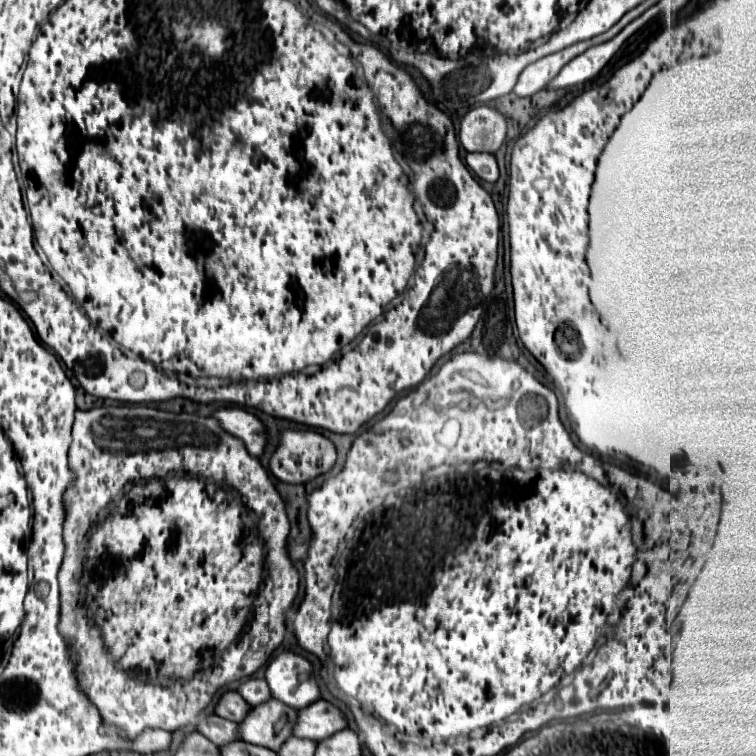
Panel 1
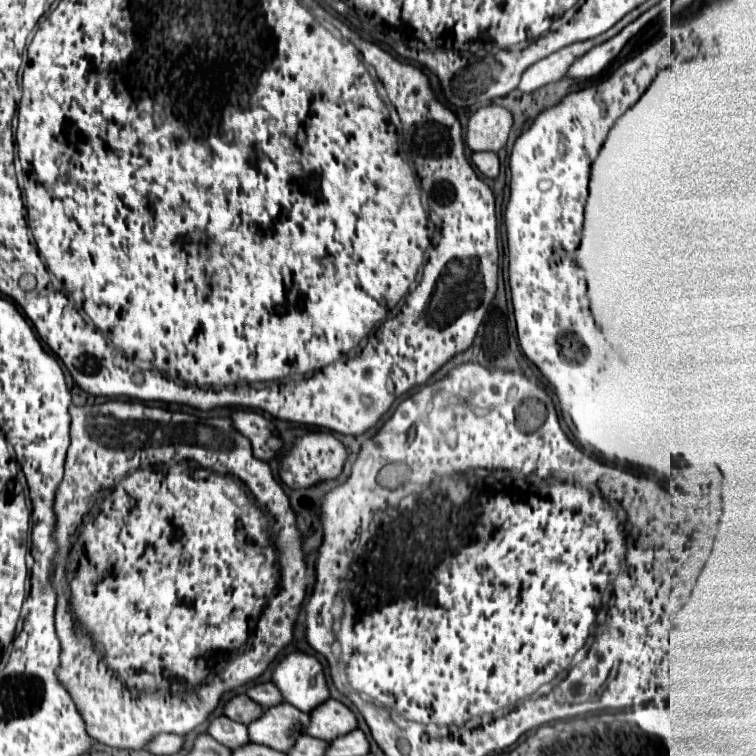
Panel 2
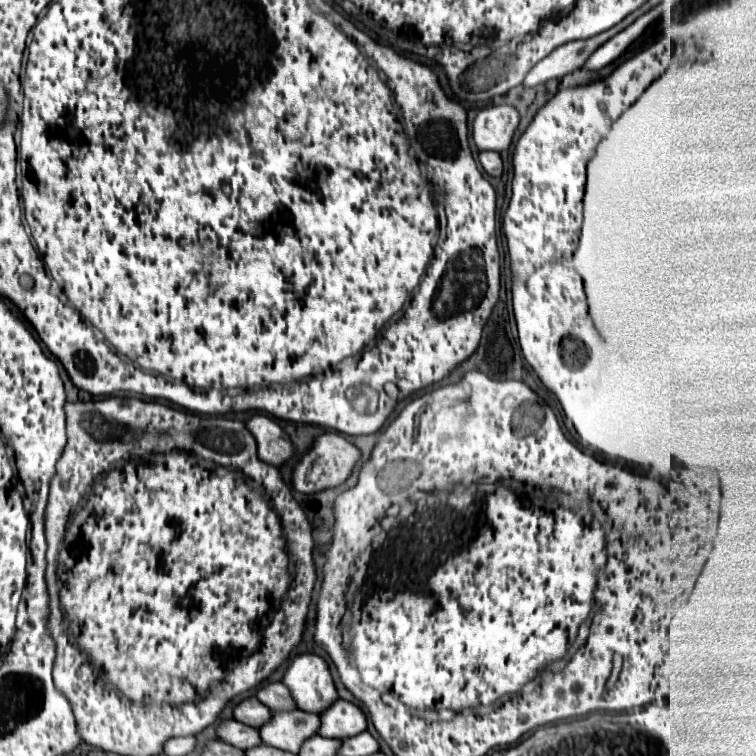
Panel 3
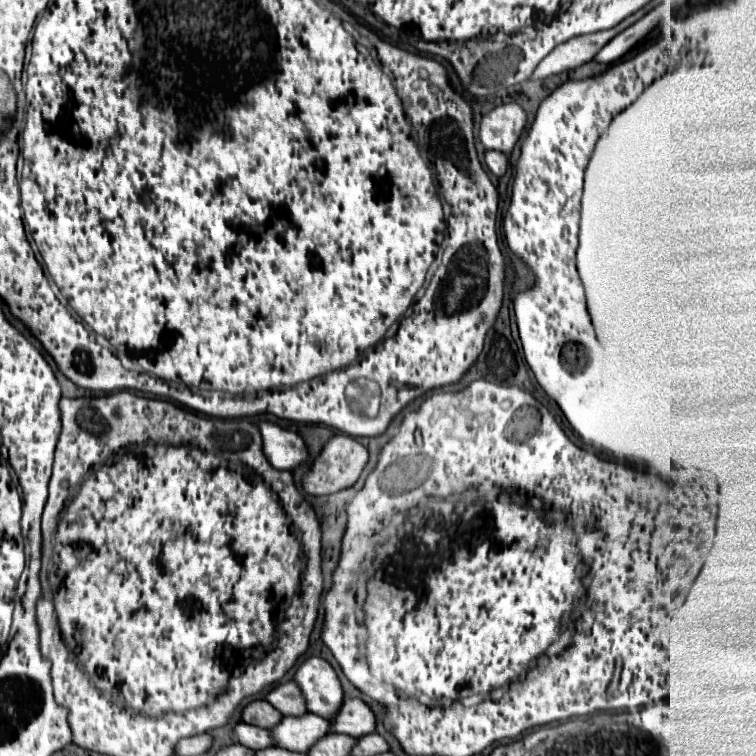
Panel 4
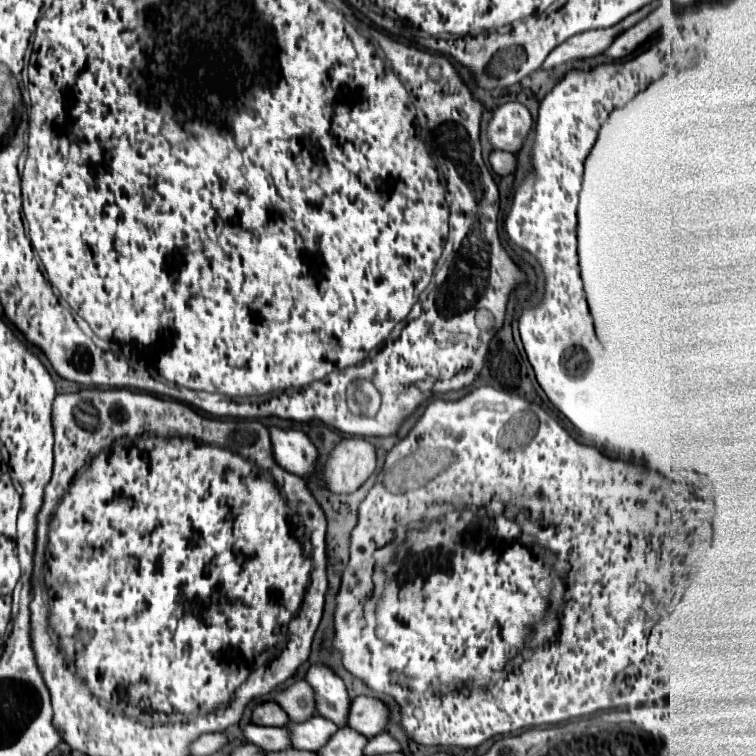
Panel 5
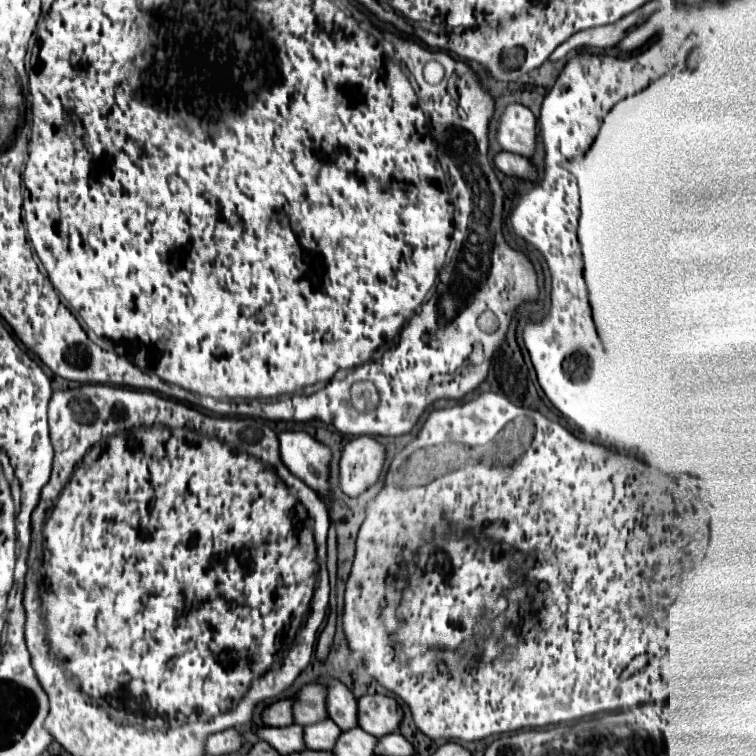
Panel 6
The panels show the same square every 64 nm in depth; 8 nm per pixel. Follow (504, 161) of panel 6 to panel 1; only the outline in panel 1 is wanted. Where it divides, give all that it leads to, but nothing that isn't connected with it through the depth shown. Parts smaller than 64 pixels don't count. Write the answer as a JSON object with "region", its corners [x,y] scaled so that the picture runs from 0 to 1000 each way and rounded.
{"region":[[[616,204],[619,222],[640,241],[656,241],[659,238],[659,217],[651,204]]]}

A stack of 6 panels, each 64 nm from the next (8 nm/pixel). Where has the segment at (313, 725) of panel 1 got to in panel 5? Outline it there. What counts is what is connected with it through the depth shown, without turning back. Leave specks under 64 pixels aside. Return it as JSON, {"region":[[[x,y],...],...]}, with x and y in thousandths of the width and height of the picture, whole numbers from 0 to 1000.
{"region":[[[474,921],[466,926],[460,952],[458,952],[460,963],[489,976],[503,971],[511,955],[513,955],[513,939],[505,929],[487,921]]]}

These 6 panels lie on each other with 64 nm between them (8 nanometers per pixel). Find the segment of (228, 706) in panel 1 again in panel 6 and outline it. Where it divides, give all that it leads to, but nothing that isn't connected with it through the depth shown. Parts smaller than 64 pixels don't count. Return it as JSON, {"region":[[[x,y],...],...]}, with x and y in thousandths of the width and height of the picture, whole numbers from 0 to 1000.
{"region":[[[368,926],[347,939],[347,955],[352,960],[384,960],[386,958],[386,939],[381,926]]]}

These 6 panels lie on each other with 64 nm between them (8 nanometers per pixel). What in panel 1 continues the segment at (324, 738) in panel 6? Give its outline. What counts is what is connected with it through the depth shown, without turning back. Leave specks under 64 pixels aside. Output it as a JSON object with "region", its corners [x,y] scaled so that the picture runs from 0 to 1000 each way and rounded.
{"region":[[[352,926],[349,931],[328,939],[325,950],[315,958],[315,974],[328,984],[368,992],[370,984],[384,976],[389,955],[392,939],[370,931],[368,926]]]}

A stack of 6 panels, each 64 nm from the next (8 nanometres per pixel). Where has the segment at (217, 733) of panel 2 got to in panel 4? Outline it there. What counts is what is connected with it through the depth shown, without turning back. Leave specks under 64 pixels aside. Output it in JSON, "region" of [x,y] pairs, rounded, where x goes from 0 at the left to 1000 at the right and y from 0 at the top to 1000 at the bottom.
{"region":[[[315,955],[310,960],[307,971],[312,974],[315,984],[320,984],[325,989],[333,989],[333,992],[347,992],[347,989],[360,987],[360,979],[357,979],[354,968],[349,963],[341,963],[341,960],[331,960],[331,958]]]}

